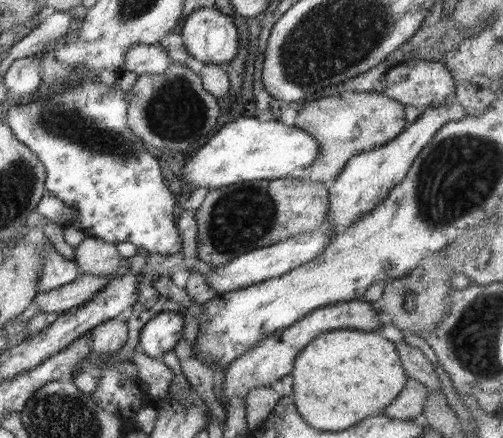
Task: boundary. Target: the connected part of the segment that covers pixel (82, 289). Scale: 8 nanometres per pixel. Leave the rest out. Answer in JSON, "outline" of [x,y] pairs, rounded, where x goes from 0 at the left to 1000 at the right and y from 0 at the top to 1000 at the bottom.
{"outline":[[[159,623],[145,644],[133,653],[119,653],[93,667],[78,667],[66,683],[76,696],[78,715],[109,712],[129,715],[135,708],[161,699],[179,680],[189,680],[199,662],[209,662],[219,637],[235,632],[239,626],[223,630],[191,630],[191,626]]]}

